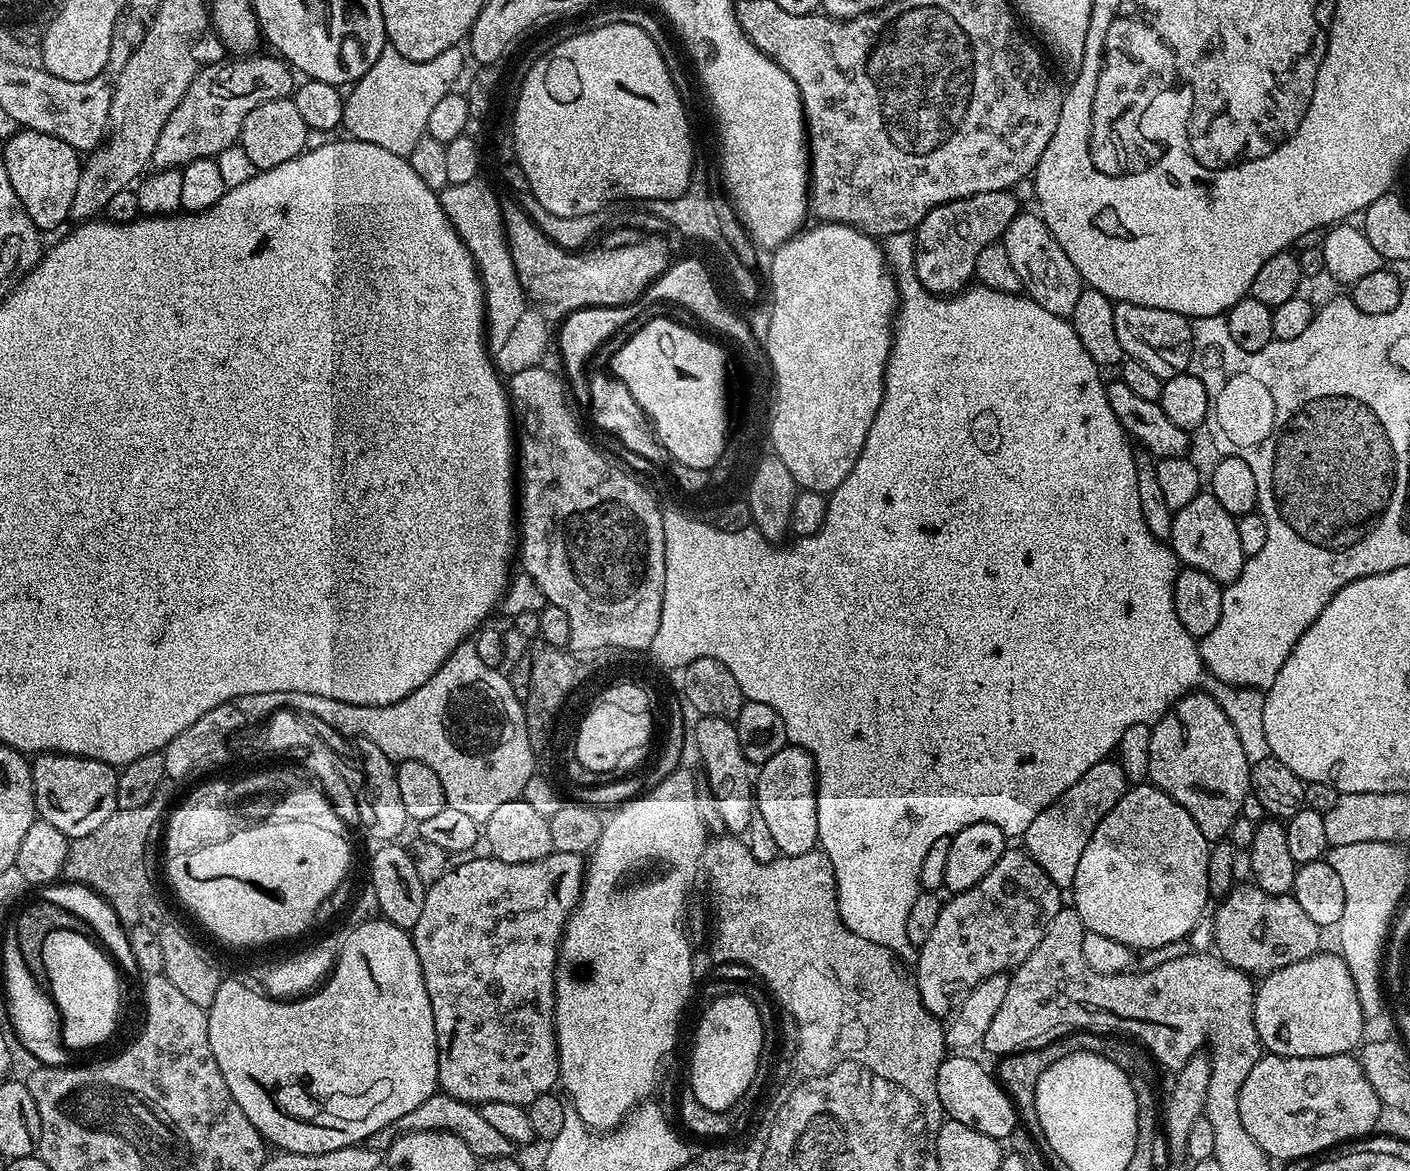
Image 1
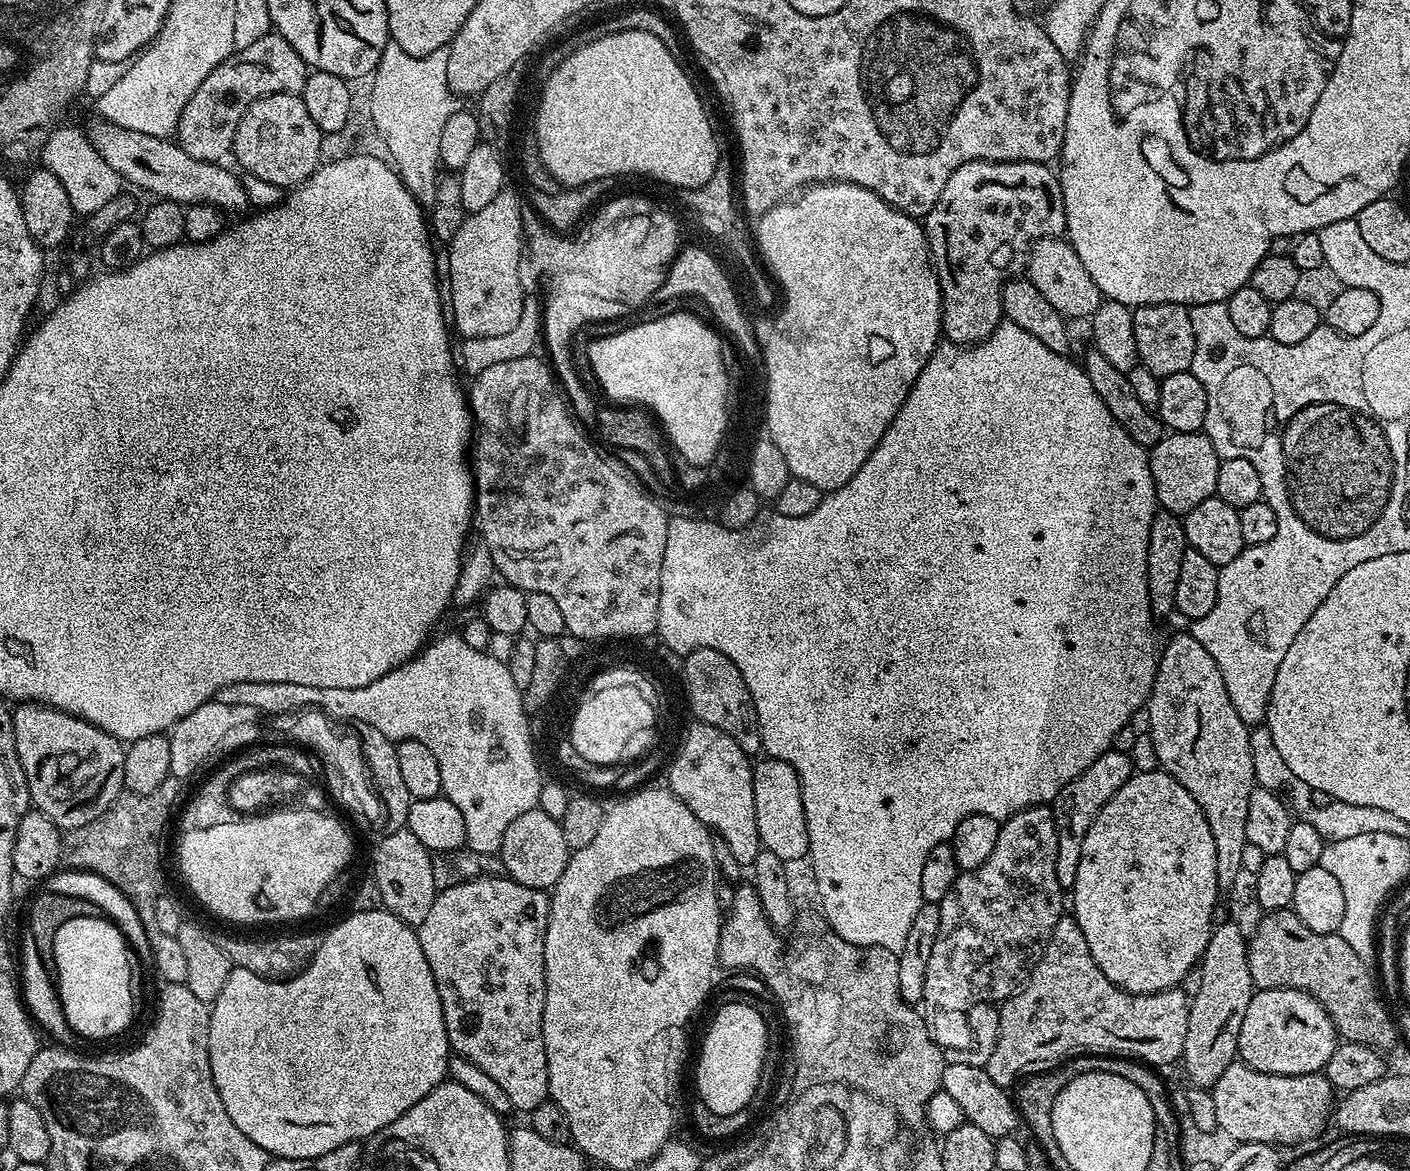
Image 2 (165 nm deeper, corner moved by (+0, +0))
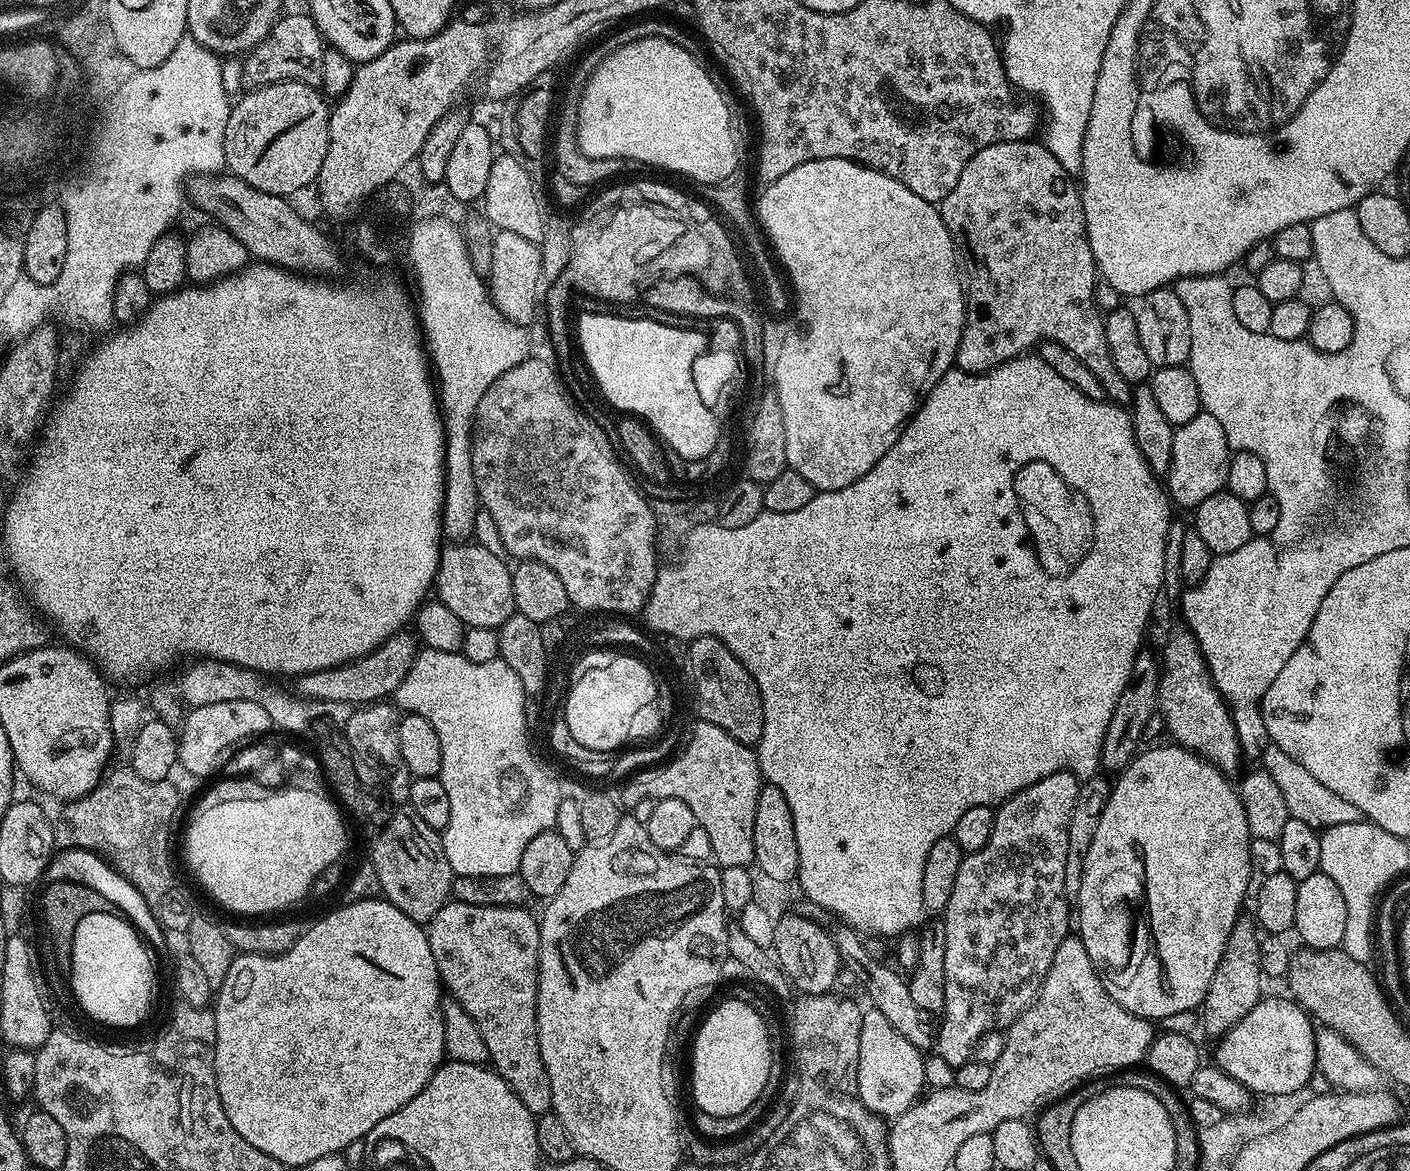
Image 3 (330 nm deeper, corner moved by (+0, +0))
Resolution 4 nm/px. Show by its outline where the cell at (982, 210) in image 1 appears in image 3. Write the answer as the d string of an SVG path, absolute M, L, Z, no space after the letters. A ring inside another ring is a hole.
M1032 138L1007 140L978 150L978 154L966 162L954 190L938 205L958 249L966 281L966 311L958 357L964 371L988 372L1015 356L1031 353L1045 340L1064 343L1066 350L1102 382L1105 397L1111 403L1131 405L1133 385L1118 374L1118 366L1114 366L1114 358L1110 358L1104 316L1094 299L1098 273L1086 238L1080 189L1062 162L1058 162L1043 143L1034 141Z

